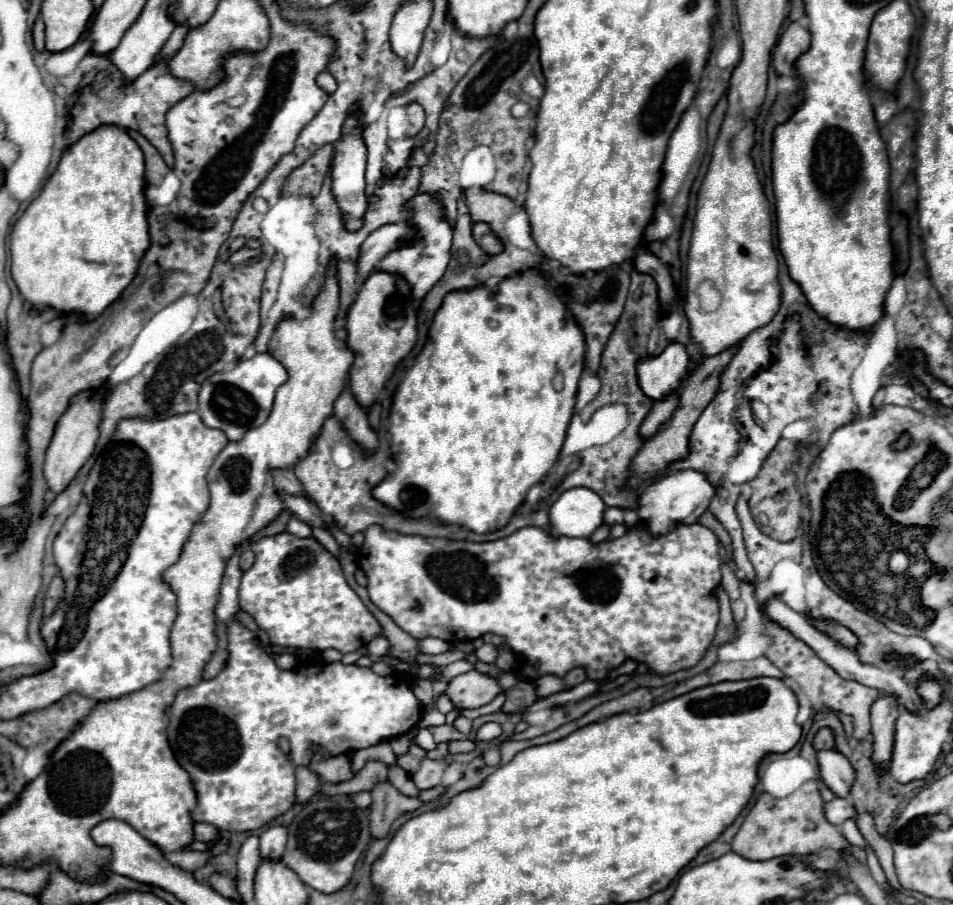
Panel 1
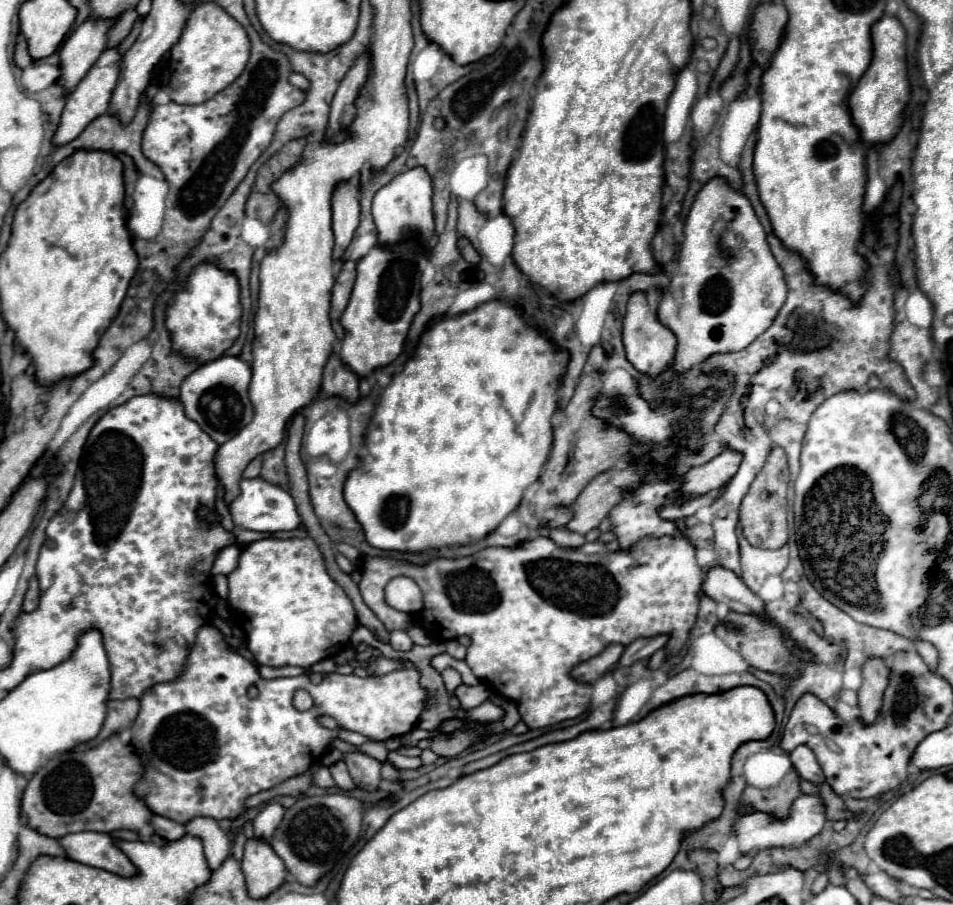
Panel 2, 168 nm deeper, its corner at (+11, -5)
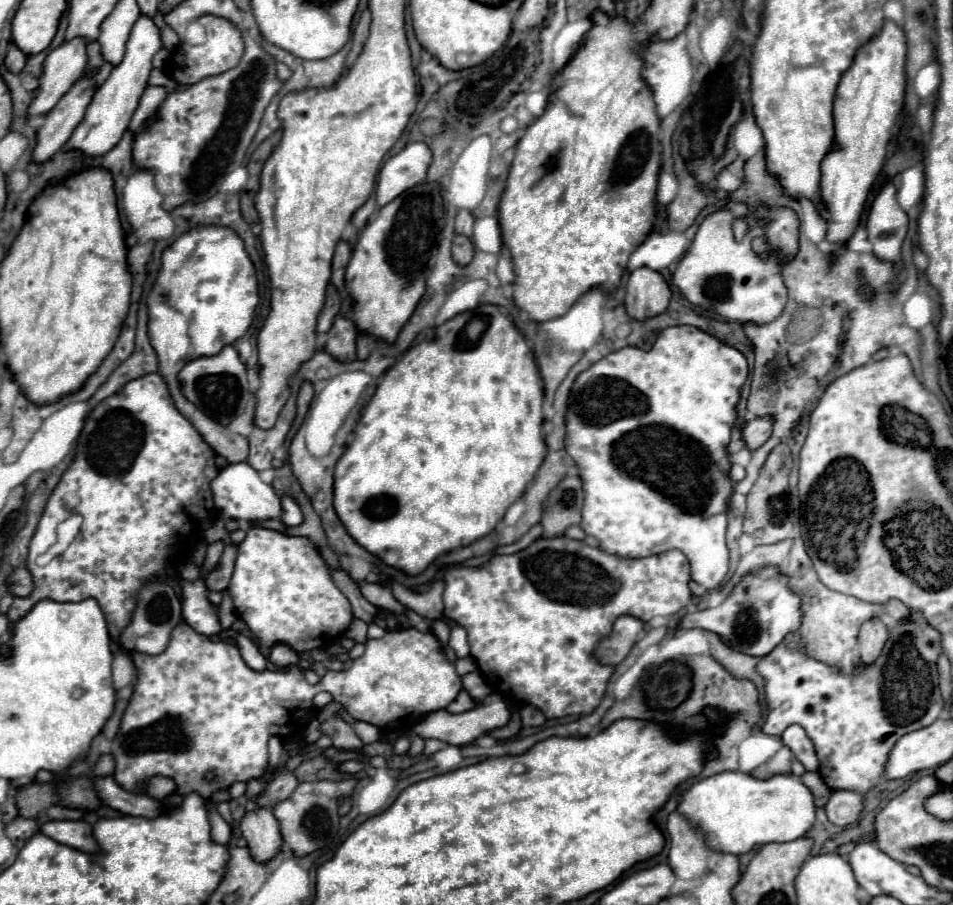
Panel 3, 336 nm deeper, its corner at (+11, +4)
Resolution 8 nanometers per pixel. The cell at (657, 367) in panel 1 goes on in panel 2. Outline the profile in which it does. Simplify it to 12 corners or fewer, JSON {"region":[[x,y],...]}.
{"region":[[633,292],[623,320],[627,360],[657,376],[677,338]]}

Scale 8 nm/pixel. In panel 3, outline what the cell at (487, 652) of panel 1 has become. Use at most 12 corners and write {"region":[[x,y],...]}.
{"region":[[453,627],[449,647],[457,657],[469,655],[467,633],[463,627]]}

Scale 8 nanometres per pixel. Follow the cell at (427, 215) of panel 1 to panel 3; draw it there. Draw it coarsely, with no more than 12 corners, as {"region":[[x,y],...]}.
{"region":[[409,143],[377,181],[377,207],[425,181],[431,151]]}

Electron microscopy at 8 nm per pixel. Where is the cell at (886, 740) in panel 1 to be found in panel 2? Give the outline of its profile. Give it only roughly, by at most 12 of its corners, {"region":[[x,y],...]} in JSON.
{"region":[[883,658],[863,664],[859,708],[871,724],[881,708],[889,668]]}

